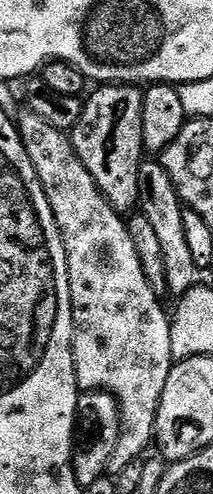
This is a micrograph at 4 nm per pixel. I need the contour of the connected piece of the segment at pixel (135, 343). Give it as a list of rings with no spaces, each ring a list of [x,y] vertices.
[[[31,112],[21,113],[18,129],[66,248],[76,384],[84,392],[113,394],[120,406],[118,445],[108,465],[108,474],[115,476],[126,464],[141,461],[156,437],[158,404],[174,365],[170,314],[160,307],[161,299],[142,272],[127,221],[104,199],[86,164],[78,160],[71,137]]]

